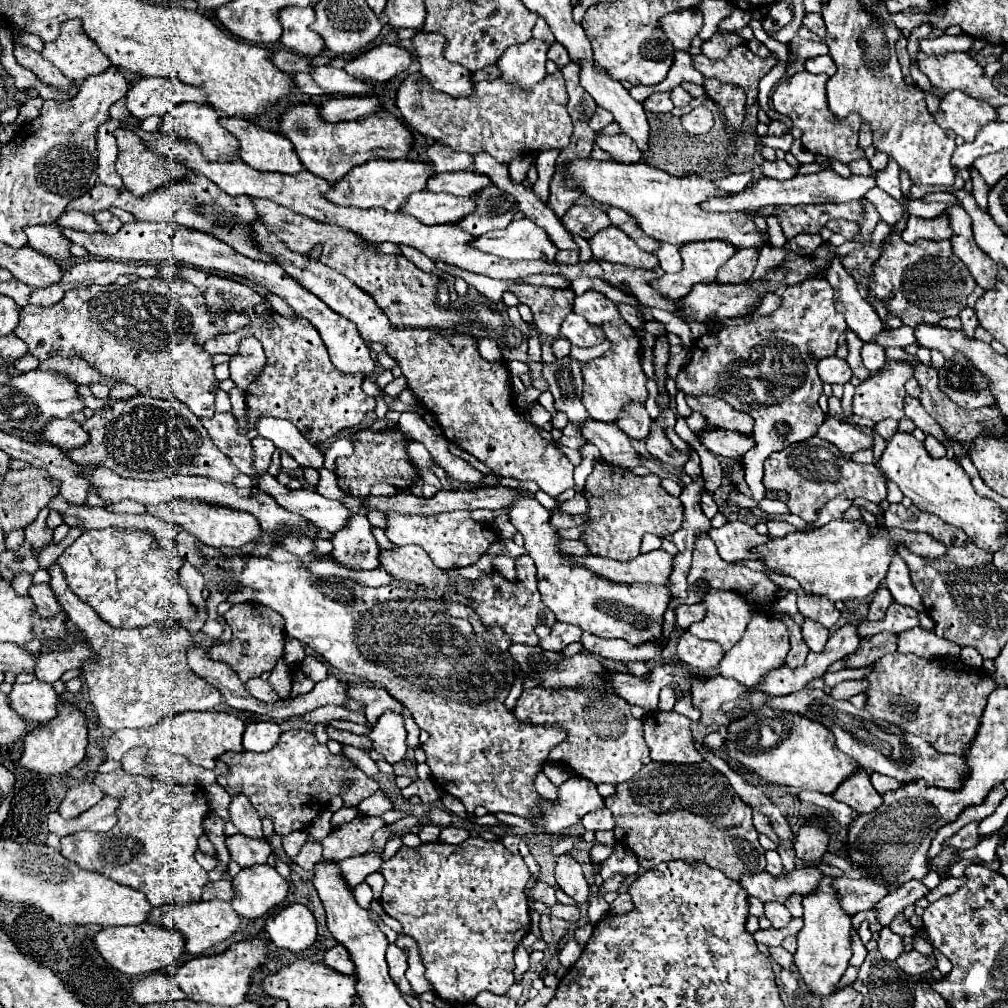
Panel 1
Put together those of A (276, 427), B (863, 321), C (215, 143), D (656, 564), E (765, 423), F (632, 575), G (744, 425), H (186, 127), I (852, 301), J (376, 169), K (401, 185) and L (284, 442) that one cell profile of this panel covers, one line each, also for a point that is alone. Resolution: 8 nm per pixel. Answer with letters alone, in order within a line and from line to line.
A L
B I
C H
D F
E
G
J K

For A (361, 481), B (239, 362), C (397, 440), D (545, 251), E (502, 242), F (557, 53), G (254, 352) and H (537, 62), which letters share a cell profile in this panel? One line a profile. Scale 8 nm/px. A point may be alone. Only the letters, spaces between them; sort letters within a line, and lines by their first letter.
A C
B G
D E
F
H

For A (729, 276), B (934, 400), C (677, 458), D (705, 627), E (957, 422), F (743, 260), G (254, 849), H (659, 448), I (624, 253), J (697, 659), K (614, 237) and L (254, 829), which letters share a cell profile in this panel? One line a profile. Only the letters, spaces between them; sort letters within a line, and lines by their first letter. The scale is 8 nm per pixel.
A F
B E
C H
D
G
I K
J
L

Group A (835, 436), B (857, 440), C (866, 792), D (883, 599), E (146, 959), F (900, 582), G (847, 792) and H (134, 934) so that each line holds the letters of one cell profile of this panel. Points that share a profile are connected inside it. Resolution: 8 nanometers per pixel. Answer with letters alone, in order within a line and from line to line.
A B
C G
D
E H
F

